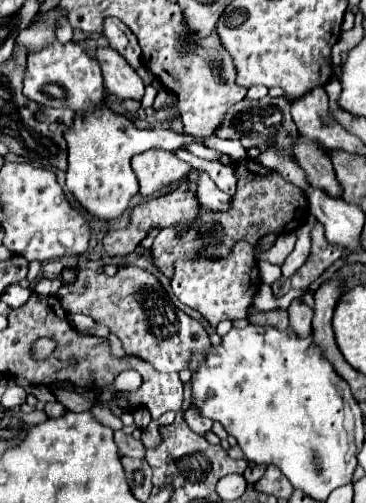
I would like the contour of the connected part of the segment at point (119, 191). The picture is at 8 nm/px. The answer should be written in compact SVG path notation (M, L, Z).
M101 110L89 118L75 116L73 126L65 132L69 146L69 168L67 168L67 188L75 200L99 220L119 220L129 208L131 198L137 194L137 178L131 168L131 158L149 148L177 150L183 144L193 144L197 138L187 134L177 134L171 128L149 128L137 130L127 116L113 110Z

